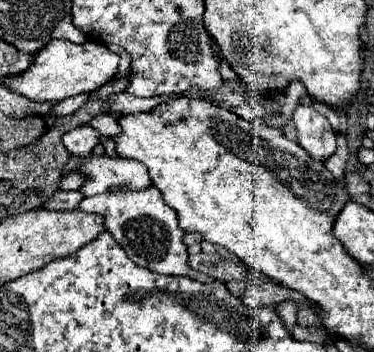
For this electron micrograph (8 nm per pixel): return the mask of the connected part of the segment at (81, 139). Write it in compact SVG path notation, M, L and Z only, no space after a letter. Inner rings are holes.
M78 126L78 128L70 130L70 132L66 132L62 136L62 142L64 142L64 146L66 146L66 150L70 154L82 156L82 154L90 154L92 152L92 148L100 142L98 136L100 136L98 130L94 130L90 126Z

